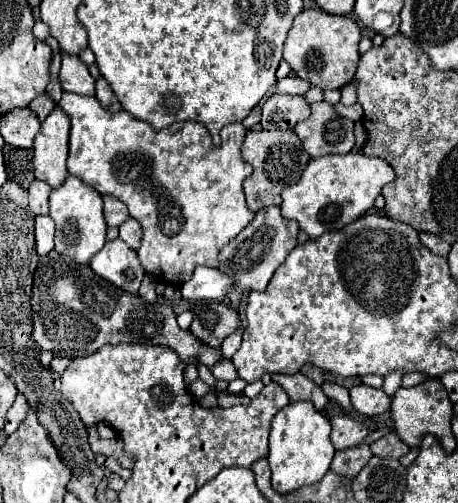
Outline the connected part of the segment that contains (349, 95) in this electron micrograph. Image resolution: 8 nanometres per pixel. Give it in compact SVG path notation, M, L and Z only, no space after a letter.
M352 80L350 84L346 84L346 86L342 86L342 98L340 98L340 102L344 104L344 106L350 106L350 104L354 104L356 102L356 82Z

